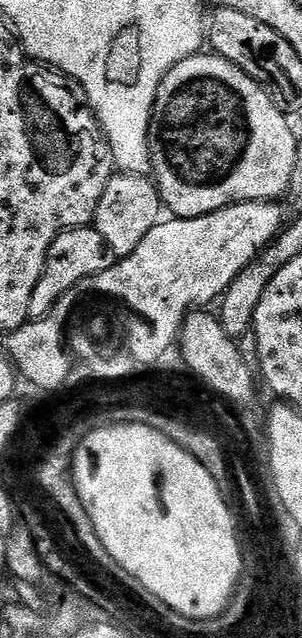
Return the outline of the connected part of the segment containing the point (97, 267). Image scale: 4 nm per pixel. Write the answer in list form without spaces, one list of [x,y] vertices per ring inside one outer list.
[[[92,226],[68,228],[66,232],[60,232],[55,238],[55,242],[51,242],[45,269],[35,286],[35,294],[31,298],[31,310],[29,311],[30,321],[44,318],[65,292],[74,291],[78,284],[107,270],[114,263],[115,257],[111,246],[107,246],[103,234],[99,234],[96,228]]]

